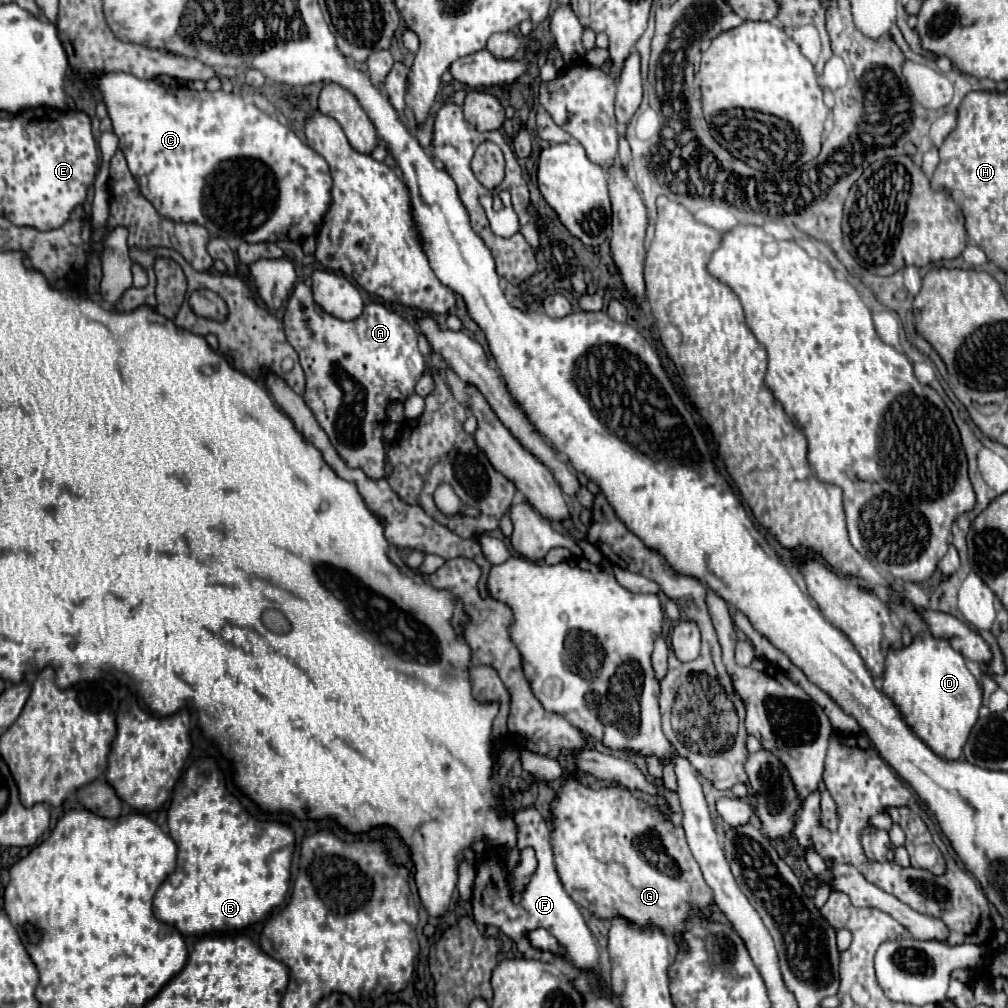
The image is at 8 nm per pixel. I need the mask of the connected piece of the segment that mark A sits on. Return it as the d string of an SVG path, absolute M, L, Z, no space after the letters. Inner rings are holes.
M300 282L296 284L284 312L284 328L290 346L298 352L302 370L306 374L306 392L304 400L314 412L318 424L330 436L330 442L336 446L338 454L350 468L362 468L372 480L384 478L386 470L386 452L382 442L382 426L386 422L386 406L392 400L406 400L414 392L414 384L424 372L424 358L418 350L418 332L416 328L396 312L384 308L382 304L368 304L358 316L358 320L338 320L328 312L322 312L312 298L312 290Z

